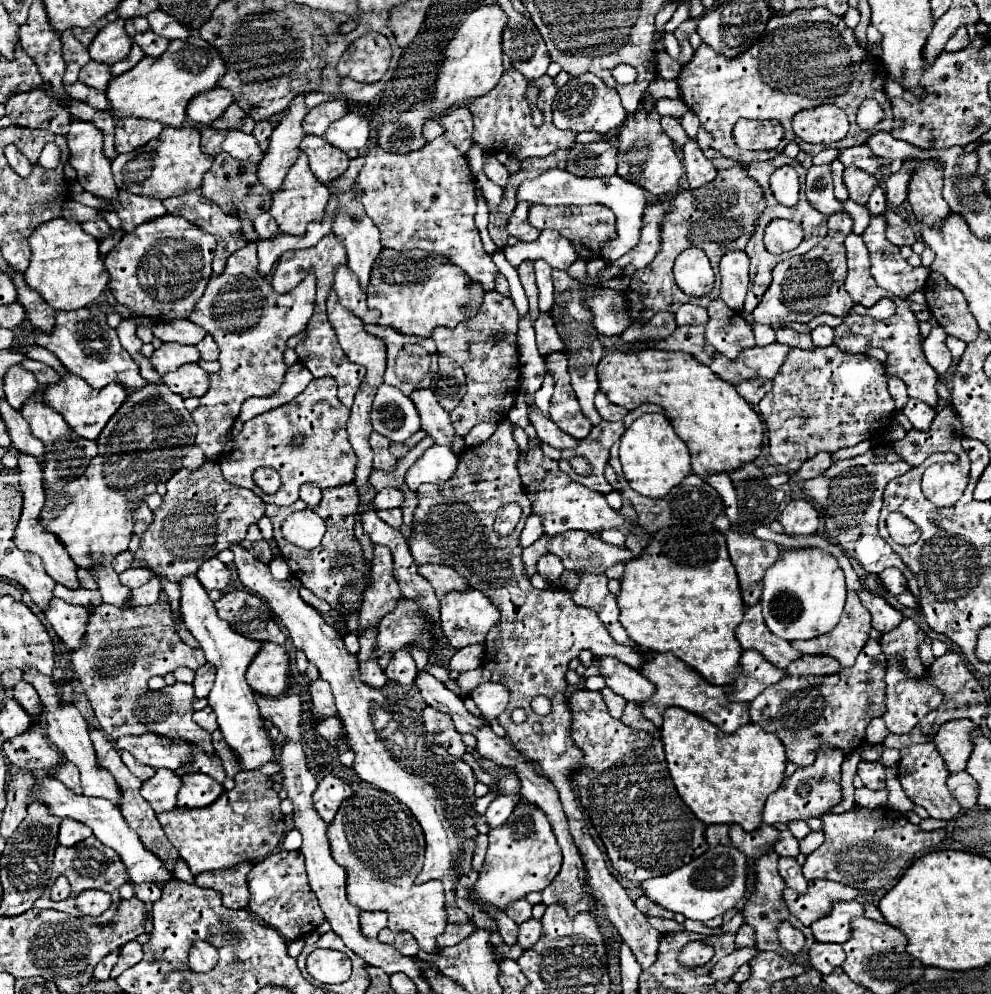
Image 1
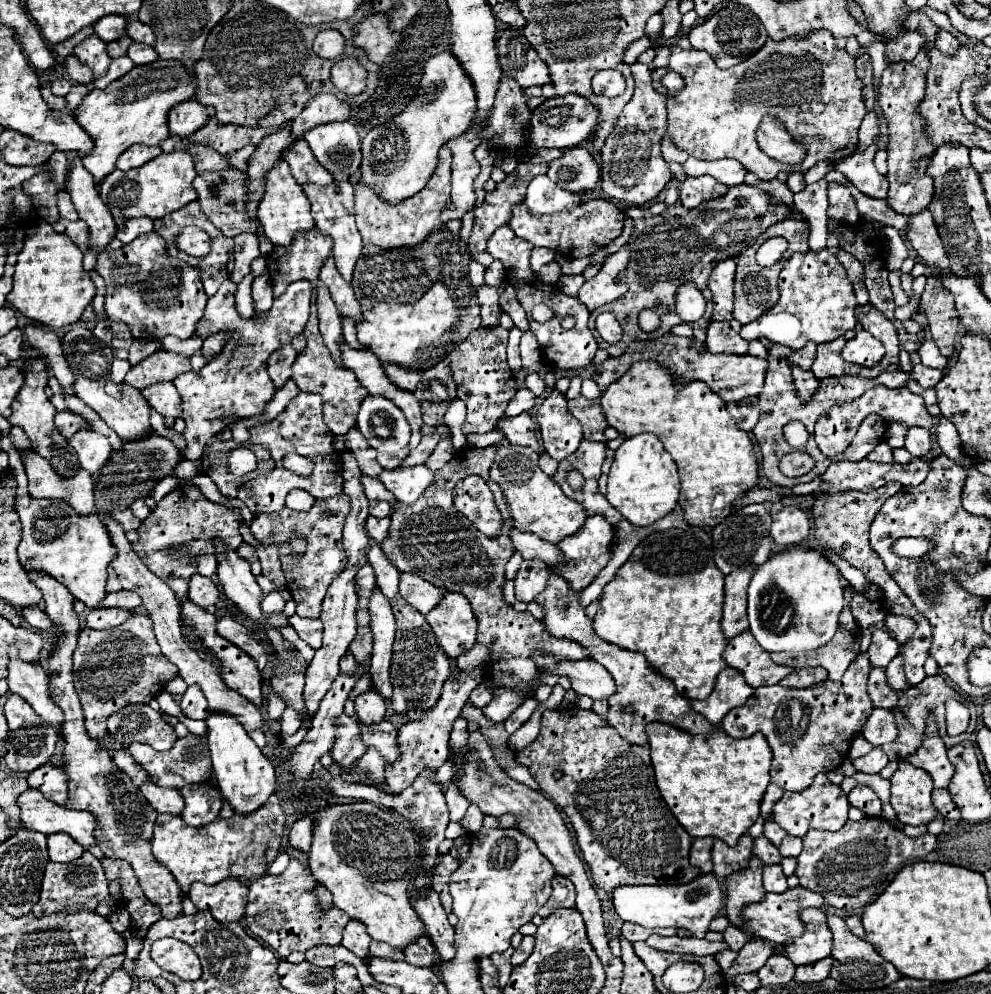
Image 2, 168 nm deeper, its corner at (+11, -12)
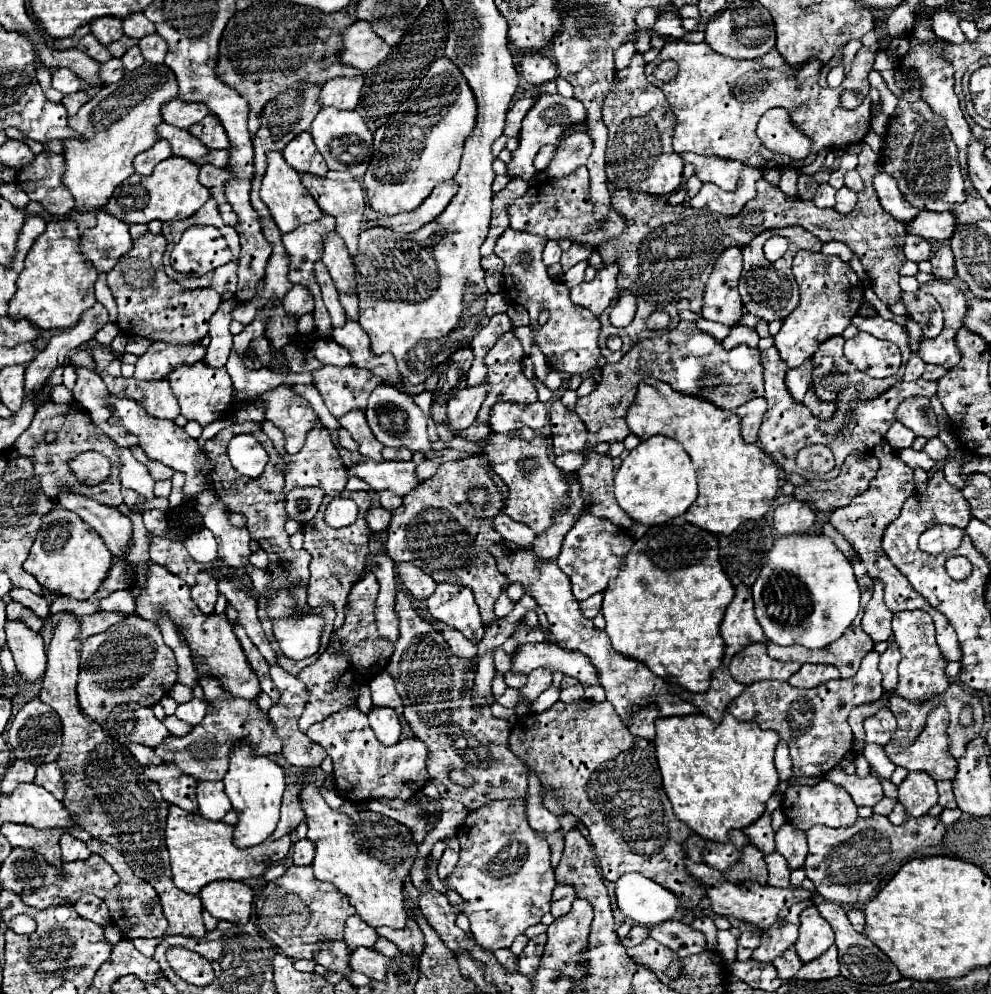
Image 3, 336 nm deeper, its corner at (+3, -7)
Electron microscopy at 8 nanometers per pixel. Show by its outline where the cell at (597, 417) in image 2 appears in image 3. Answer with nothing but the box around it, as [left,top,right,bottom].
[575,320,763,446]

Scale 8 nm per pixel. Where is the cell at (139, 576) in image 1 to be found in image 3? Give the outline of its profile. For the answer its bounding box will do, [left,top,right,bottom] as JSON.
[99,590,135,616]

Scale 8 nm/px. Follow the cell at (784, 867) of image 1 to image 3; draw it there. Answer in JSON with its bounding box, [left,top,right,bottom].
[765,852,789,888]

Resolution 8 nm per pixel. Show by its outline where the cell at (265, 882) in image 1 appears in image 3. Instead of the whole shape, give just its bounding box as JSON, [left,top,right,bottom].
[255,866,355,960]

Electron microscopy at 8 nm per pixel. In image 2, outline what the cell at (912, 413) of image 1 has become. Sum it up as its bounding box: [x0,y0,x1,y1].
[905,427,931,457]

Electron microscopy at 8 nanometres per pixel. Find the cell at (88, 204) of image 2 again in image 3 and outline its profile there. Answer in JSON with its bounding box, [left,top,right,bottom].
[79,210,131,272]

